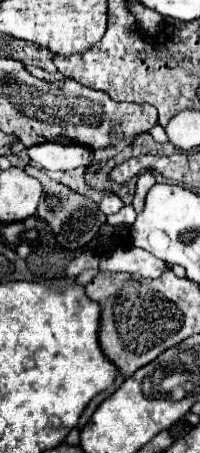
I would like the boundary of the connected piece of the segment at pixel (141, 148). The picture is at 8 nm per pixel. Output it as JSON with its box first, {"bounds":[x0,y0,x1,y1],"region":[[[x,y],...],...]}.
{"bounds":[133,134,161,156],"region":[[[139,134],[133,144],[133,156],[139,156],[139,154],[161,154],[161,146],[151,138],[151,134]]]}

